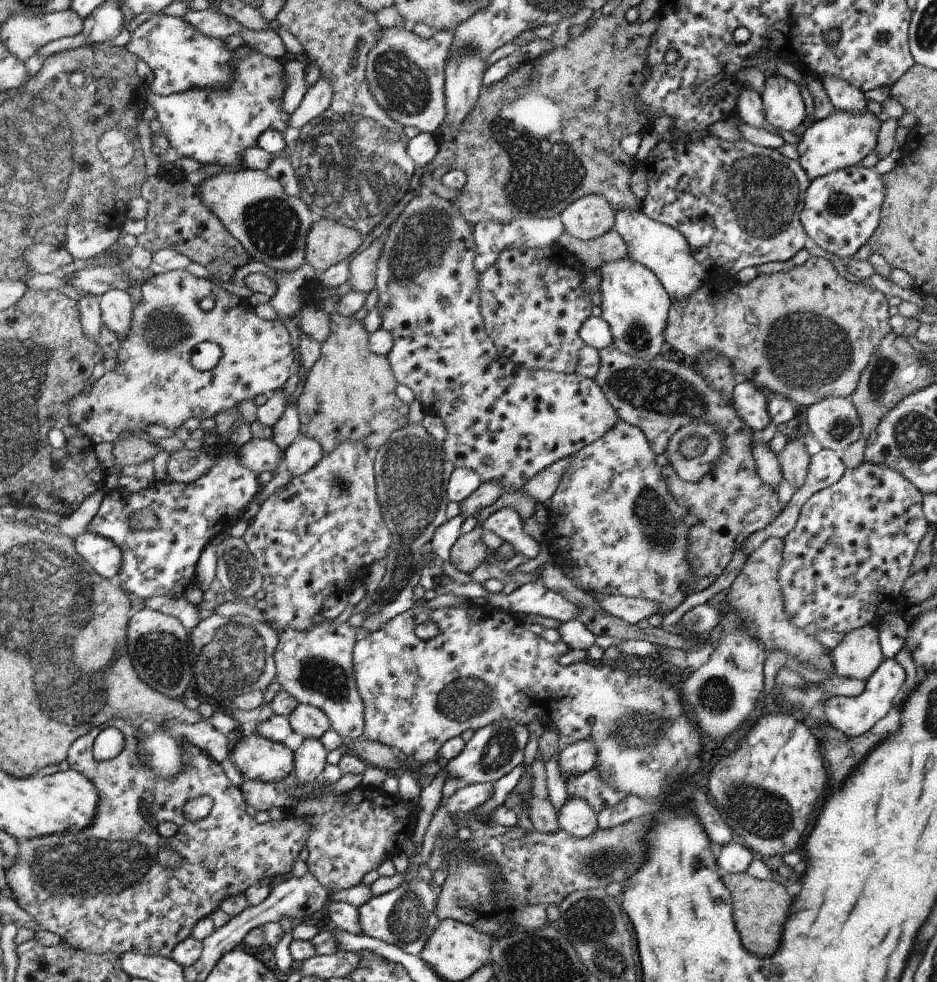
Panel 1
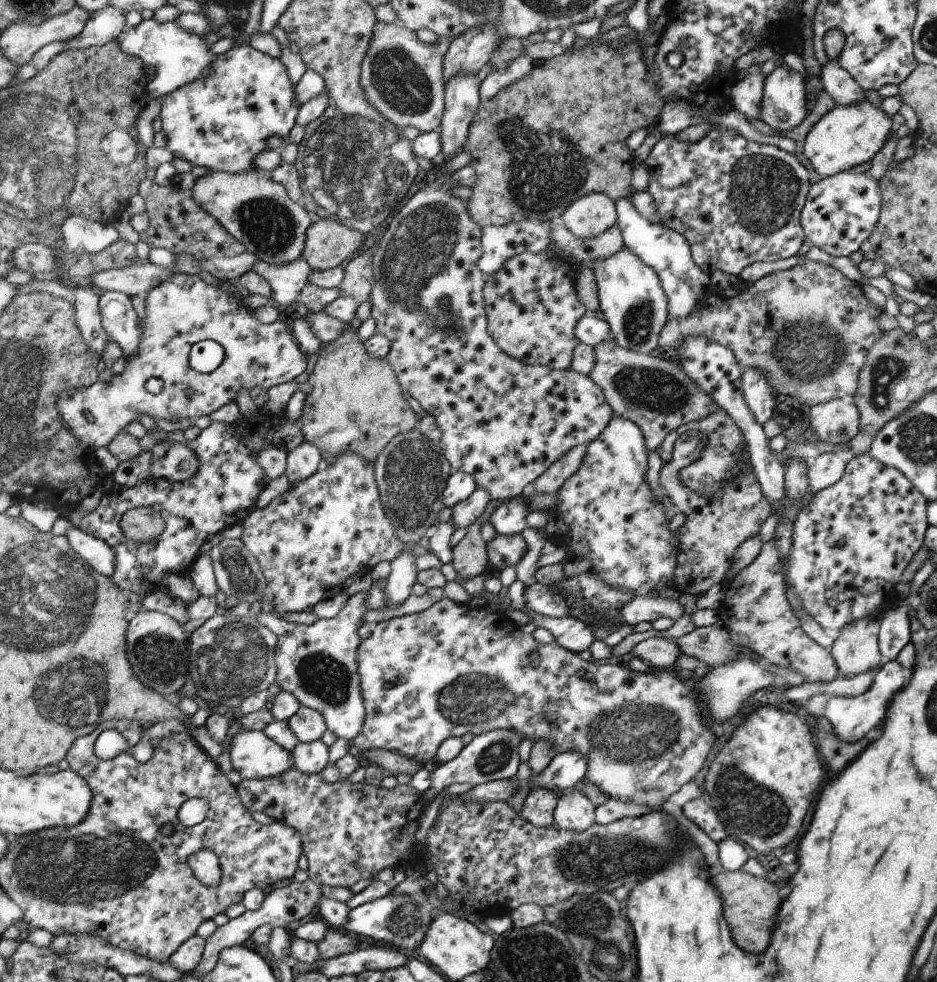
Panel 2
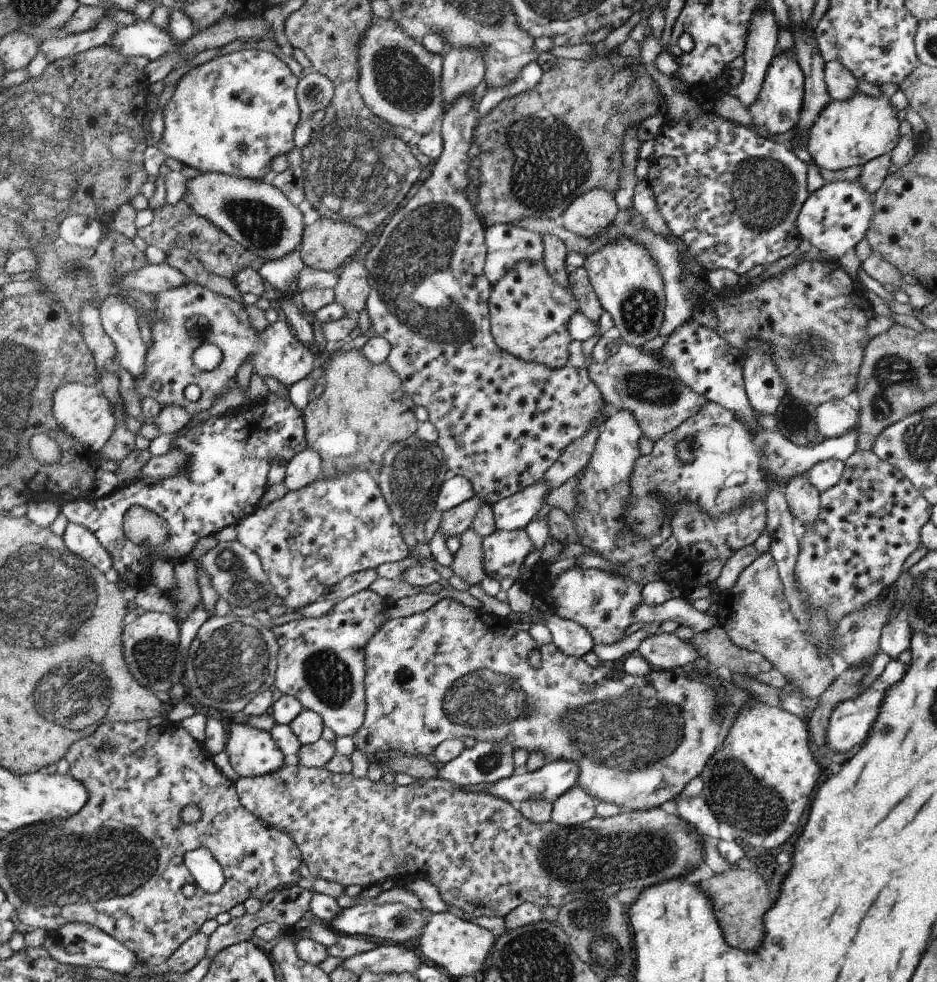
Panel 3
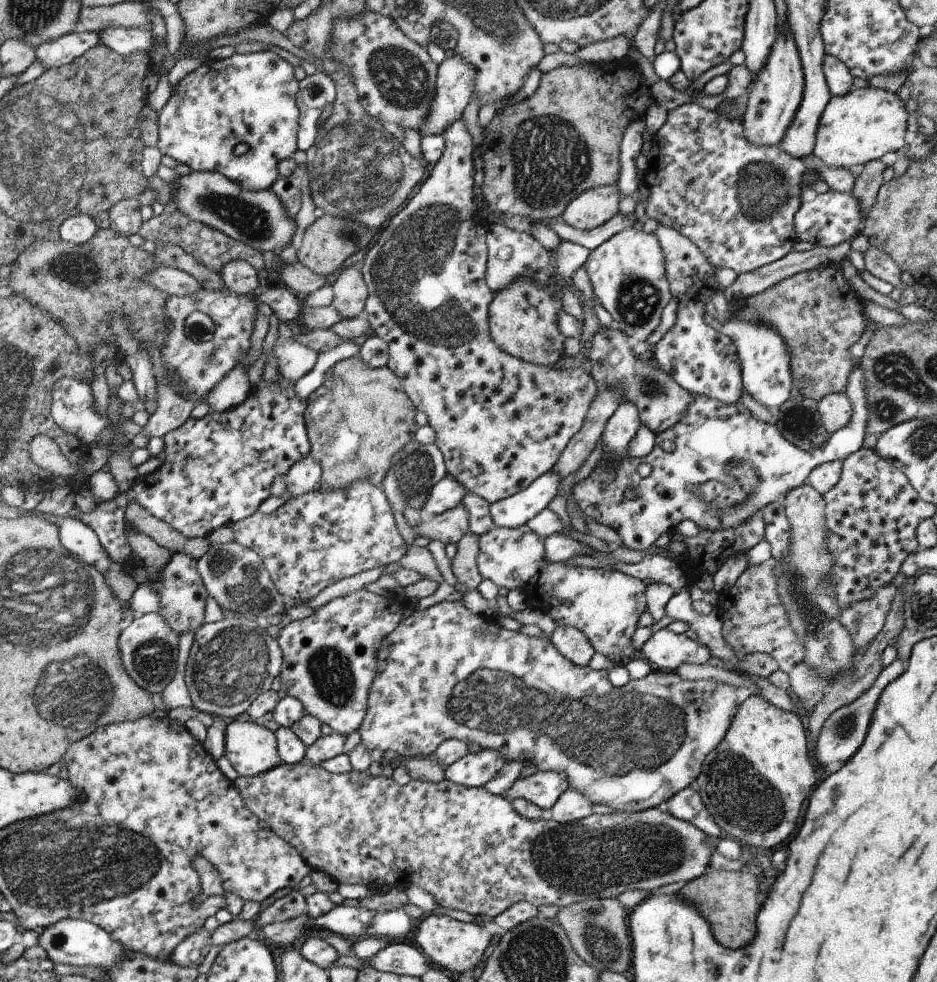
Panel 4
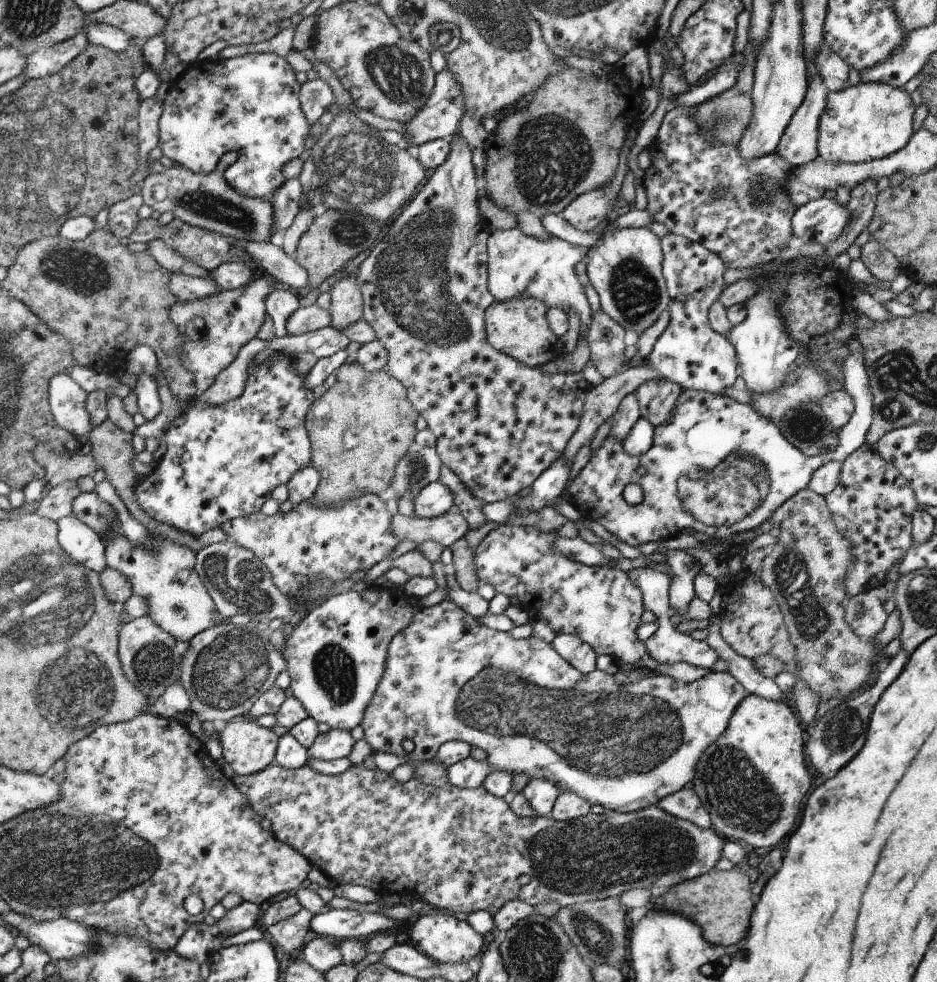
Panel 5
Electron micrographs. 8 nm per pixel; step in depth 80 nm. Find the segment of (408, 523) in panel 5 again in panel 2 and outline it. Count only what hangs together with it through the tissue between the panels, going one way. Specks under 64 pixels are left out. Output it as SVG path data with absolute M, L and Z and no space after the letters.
M477 488L465 501L454 505L449 523L455 528L468 528L487 512L492 500L486 490Z

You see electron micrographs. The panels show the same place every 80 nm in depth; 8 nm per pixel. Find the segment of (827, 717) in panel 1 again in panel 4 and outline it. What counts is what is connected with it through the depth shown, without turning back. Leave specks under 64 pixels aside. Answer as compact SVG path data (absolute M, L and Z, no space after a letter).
M897 658L892 664L881 670L876 682L865 694L861 694L860 698L854 702L841 706L831 713L821 726L816 739L816 746L814 746L814 756L816 756L818 764L830 766L834 762L846 762L856 754L856 750L860 750L860 746L864 744L864 738L868 734L870 721L881 694L892 681L895 681L905 671L905 667L906 665Z

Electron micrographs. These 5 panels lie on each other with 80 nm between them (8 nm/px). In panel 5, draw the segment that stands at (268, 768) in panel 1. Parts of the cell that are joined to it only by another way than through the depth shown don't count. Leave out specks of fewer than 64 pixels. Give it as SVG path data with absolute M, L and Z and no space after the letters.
M248 716L228 721L219 732L219 741L223 748L222 758L230 764L236 775L253 775L274 764L279 746L279 737L274 731L263 728Z

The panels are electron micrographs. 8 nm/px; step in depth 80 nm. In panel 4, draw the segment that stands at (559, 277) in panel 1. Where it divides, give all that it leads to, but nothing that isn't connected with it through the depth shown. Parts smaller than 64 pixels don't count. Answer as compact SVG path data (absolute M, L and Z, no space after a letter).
M537 278L516 279L507 289L494 294L489 310L491 337L496 346L527 363L550 367L564 355L566 336L559 330L559 314L564 312L561 298L540 287Z

